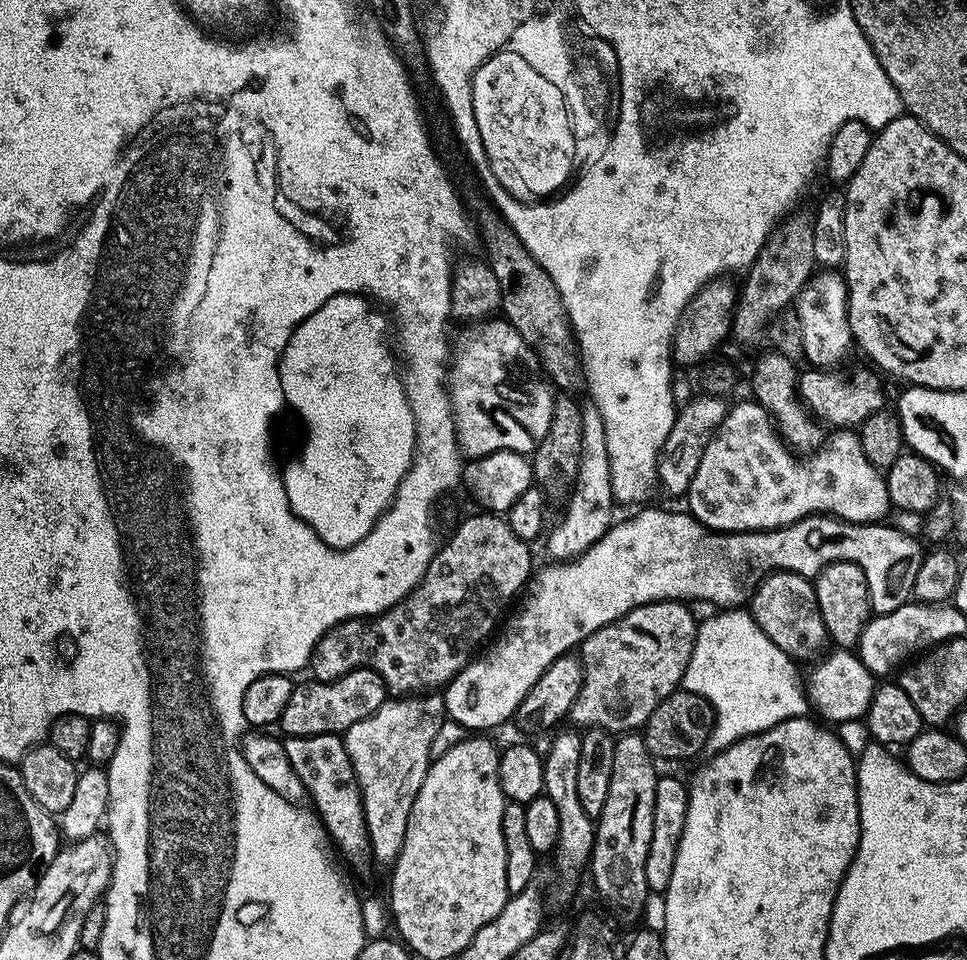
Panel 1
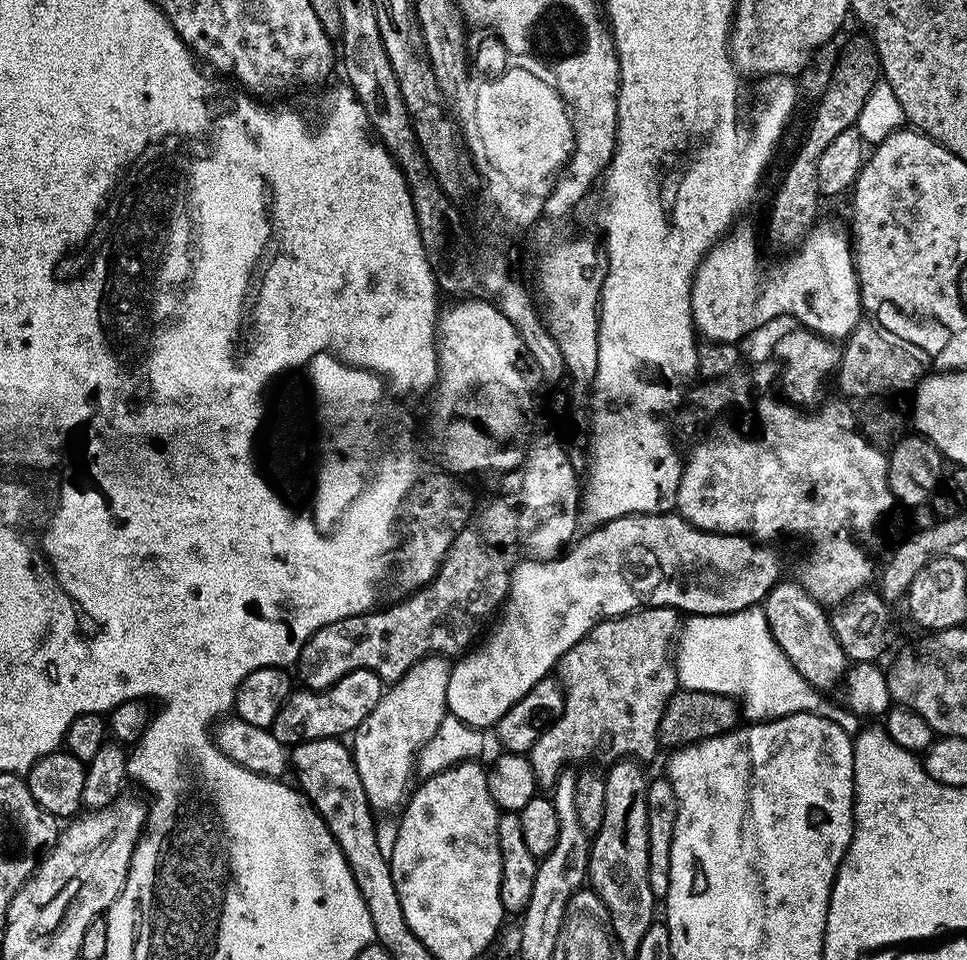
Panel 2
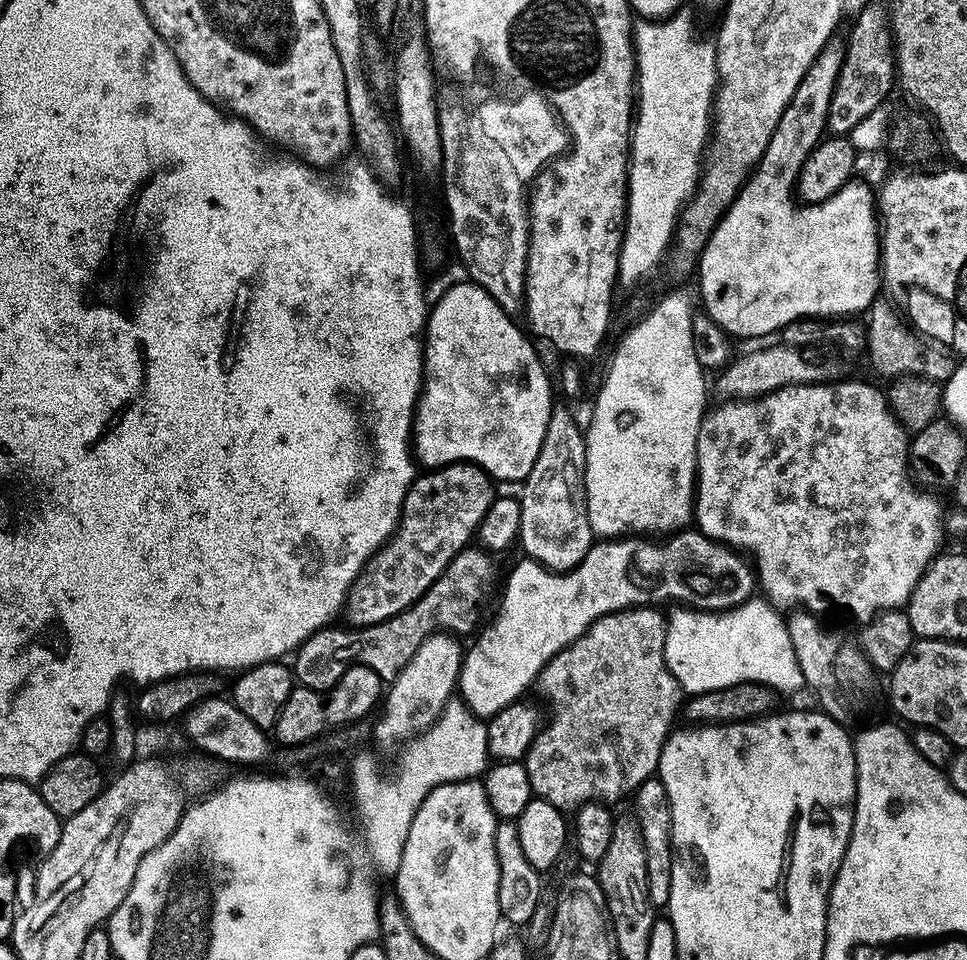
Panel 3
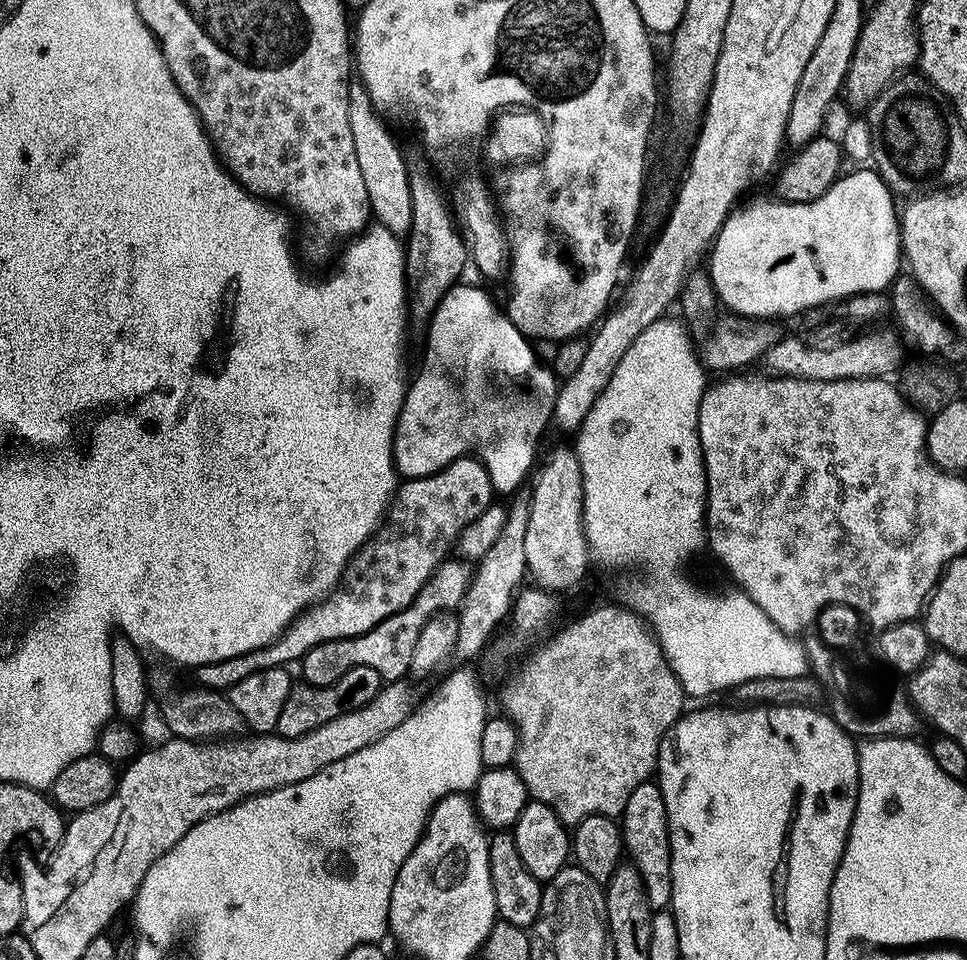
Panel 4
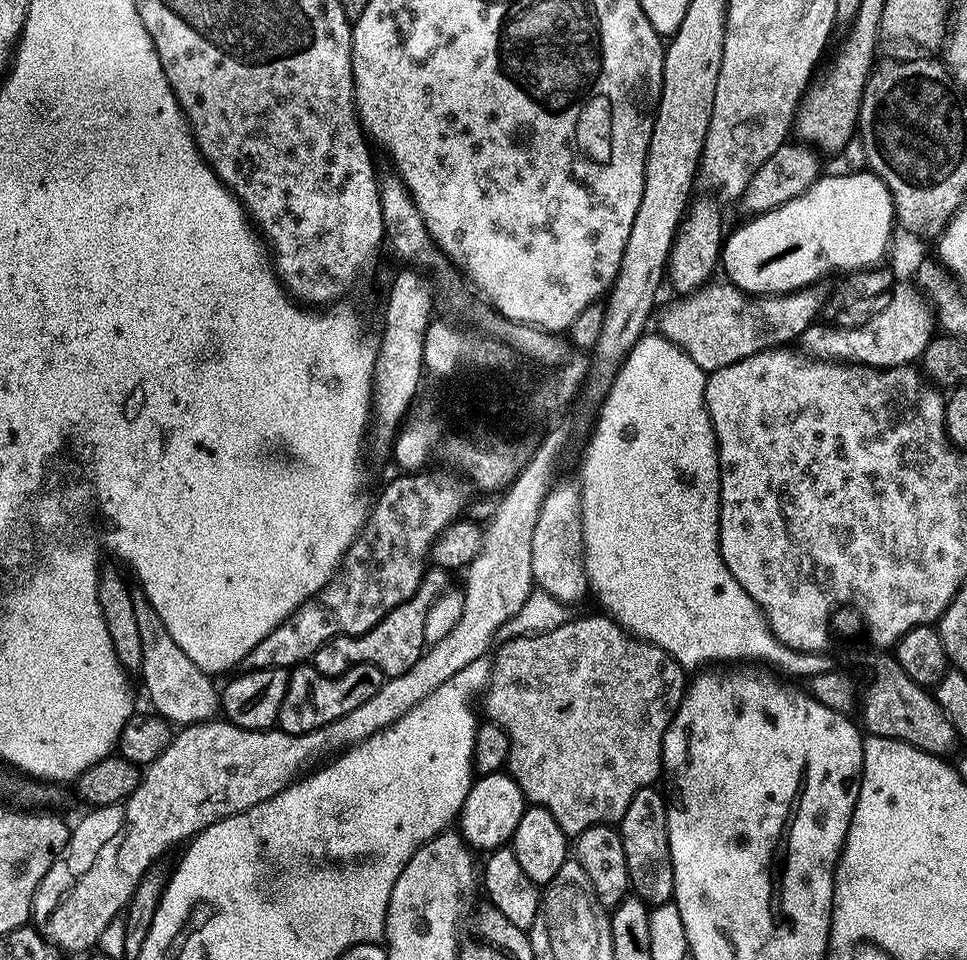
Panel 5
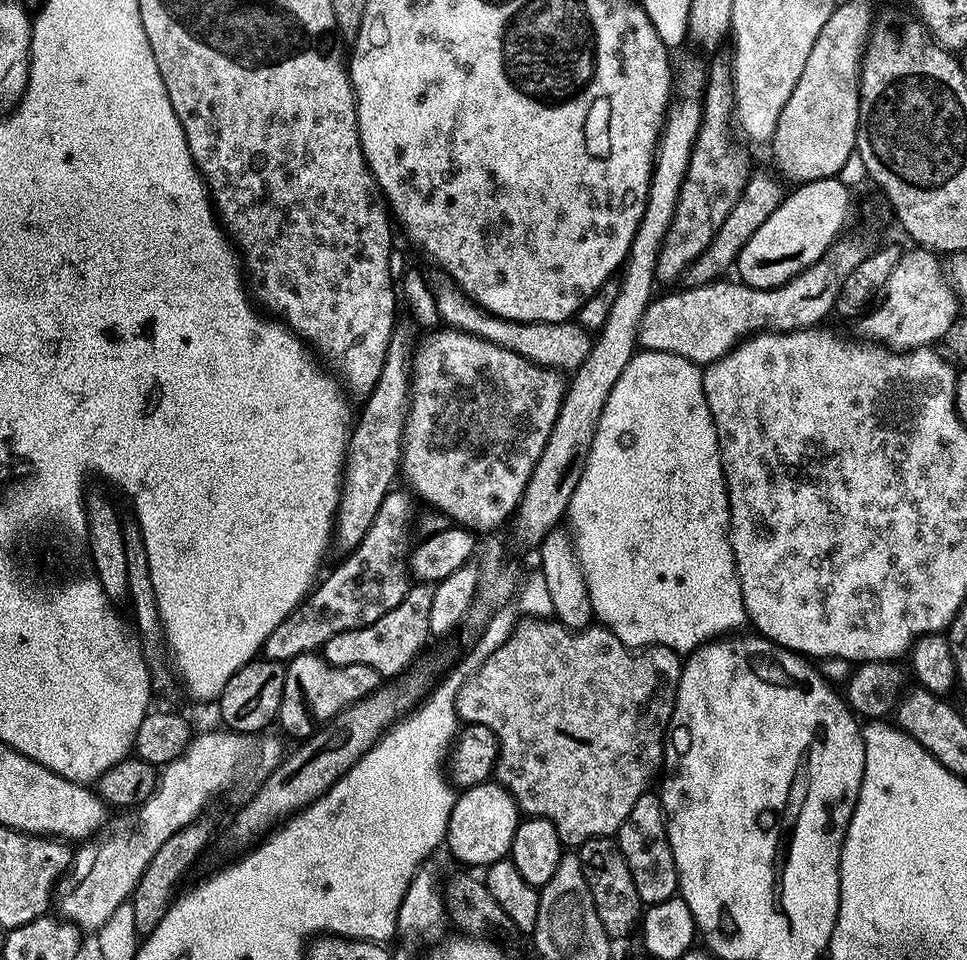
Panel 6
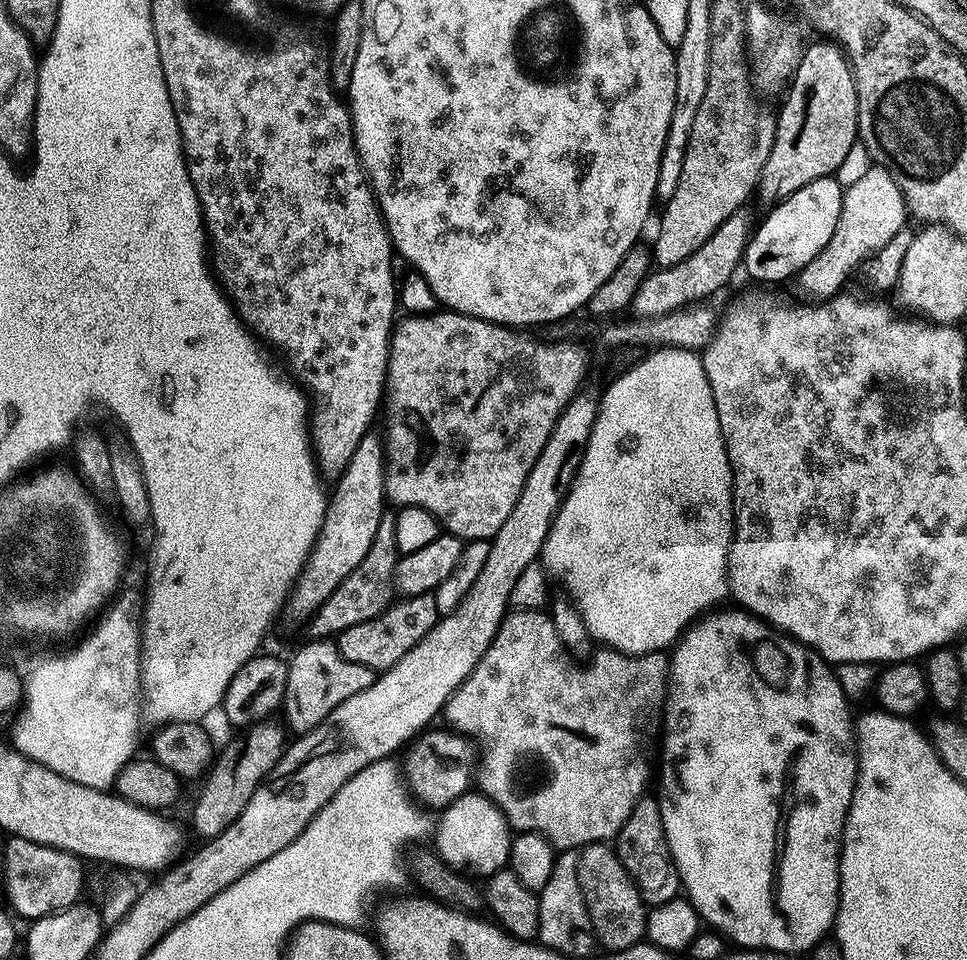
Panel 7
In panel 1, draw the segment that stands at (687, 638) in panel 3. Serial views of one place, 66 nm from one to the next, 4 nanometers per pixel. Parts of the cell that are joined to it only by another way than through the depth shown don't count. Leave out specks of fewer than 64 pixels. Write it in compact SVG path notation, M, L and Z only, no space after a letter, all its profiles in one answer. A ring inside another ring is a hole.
M740 610L737 616L728 616L732 614L716 614L720 616L712 616L709 620L699 621L698 627L694 632L694 639L690 645L690 651L688 653L688 662L684 665L684 679L682 681L683 691L693 692L699 696L704 697L709 704L712 705L716 713L714 716L714 723L712 731L710 733L711 743L716 743L716 746L727 746L735 742L735 740L741 740L746 736L754 736L757 732L765 732L767 728L773 728L775 724L780 724L783 720L793 720L799 716L807 717L810 712L810 701L806 695L805 689L802 687L802 680L796 677L797 665L794 663L793 657L785 654L781 648L774 646L774 642L770 642L770 638L766 638L766 634L758 626L758 622L751 614L751 611Z

